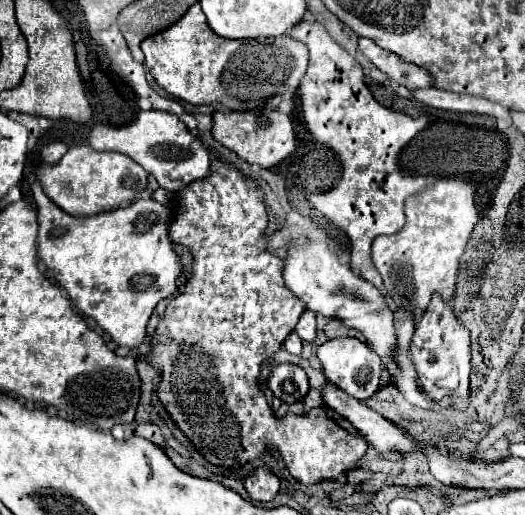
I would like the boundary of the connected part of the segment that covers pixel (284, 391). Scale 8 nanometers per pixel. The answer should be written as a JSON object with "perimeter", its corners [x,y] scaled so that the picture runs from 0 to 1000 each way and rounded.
{"perimeter":[[[533,707],[518,718],[514,738],[510,738],[514,757],[522,761],[526,773],[537,781],[568,781],[583,769],[587,761],[587,730],[571,711],[560,707]]]}

